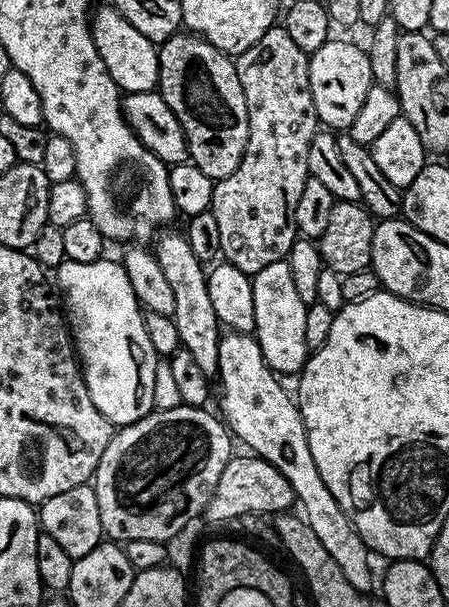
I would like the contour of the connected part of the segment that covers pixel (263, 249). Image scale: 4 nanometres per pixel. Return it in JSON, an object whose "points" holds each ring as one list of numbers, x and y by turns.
{"points":[[275,24,270,27,252,48,248,48,243,54,237,55,236,65,240,76,240,88,244,88,244,100,248,104,248,144,244,156,240,160,240,168,232,172,232,176,220,178,215,181,214,191,212,192,212,204,210,211,212,216,216,216,216,228,220,231,220,254,227,263,234,265,240,272,253,276,260,272,260,268,268,268,268,264,276,264,283,261,287,252,292,248,294,239,299,237,298,225,296,224,296,203,300,200,300,192,304,192,304,184,309,180,310,169,308,168,308,144,312,144,312,136,317,134,320,129,318,113,312,100,312,88,310,87,310,60,308,55,301,50,288,36,285,25]]}

